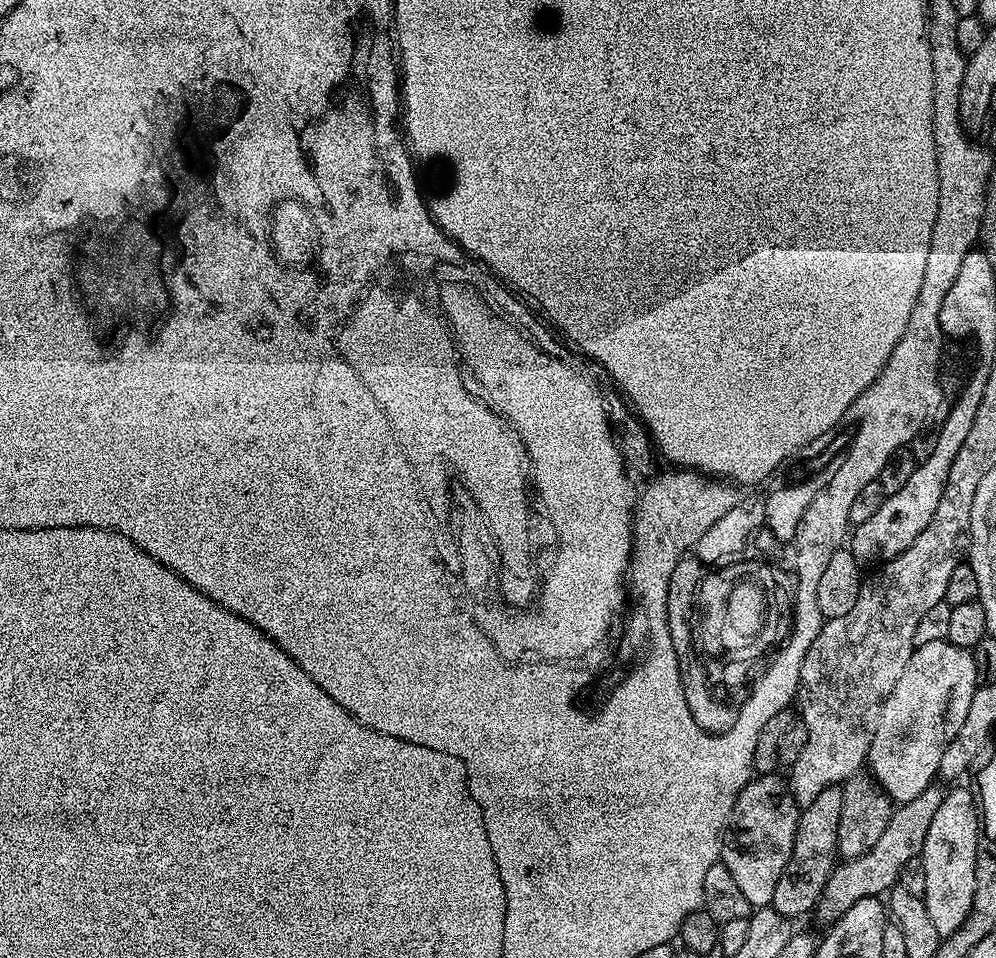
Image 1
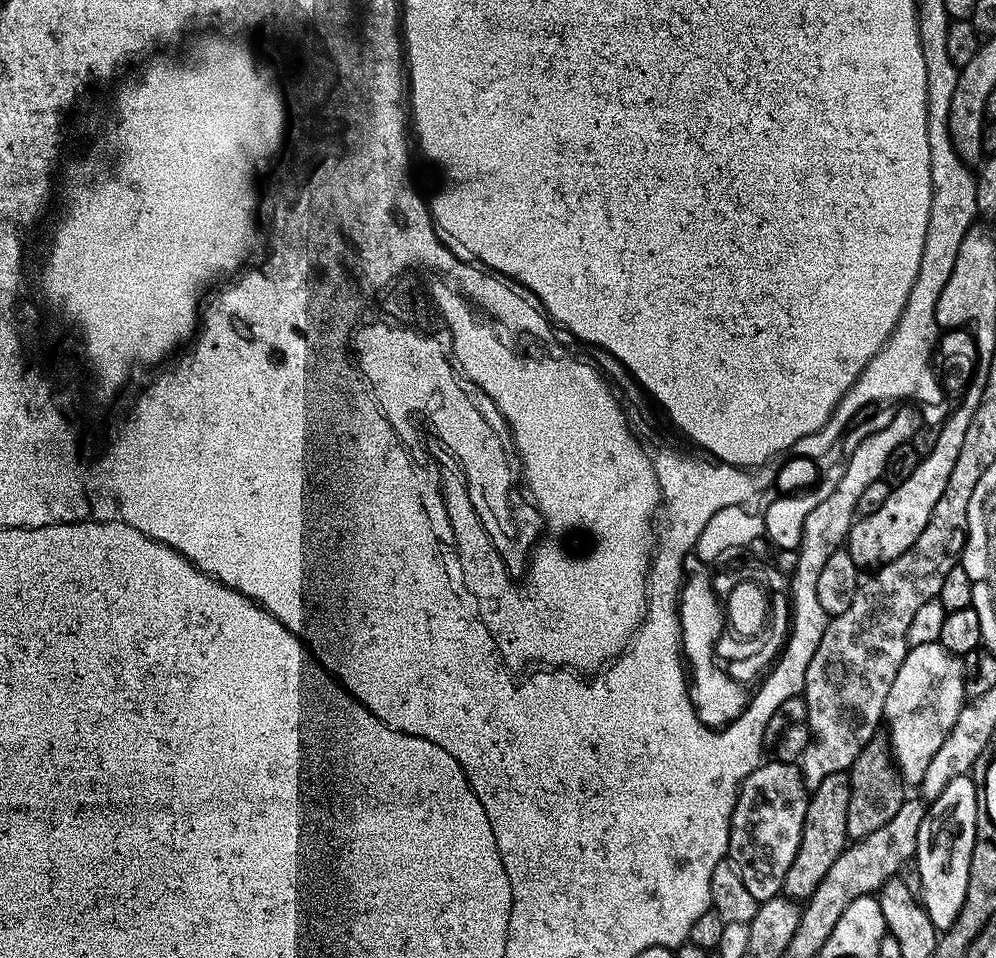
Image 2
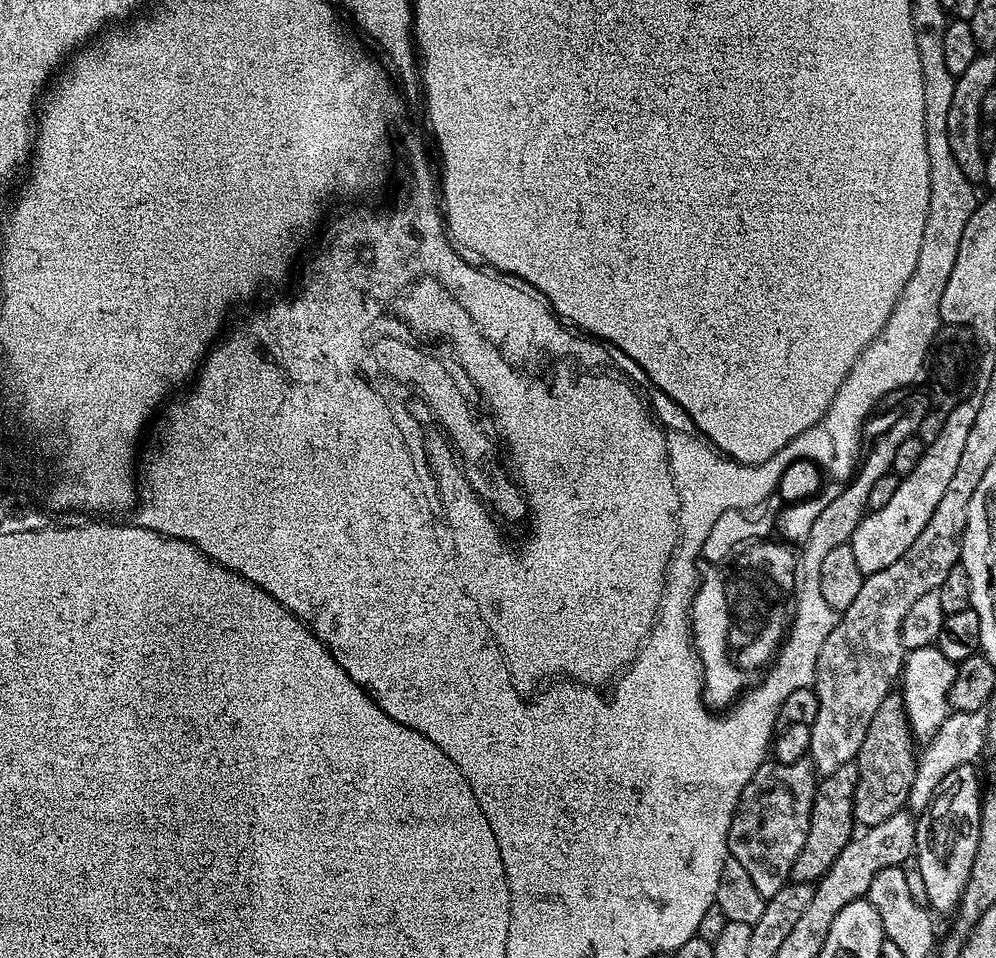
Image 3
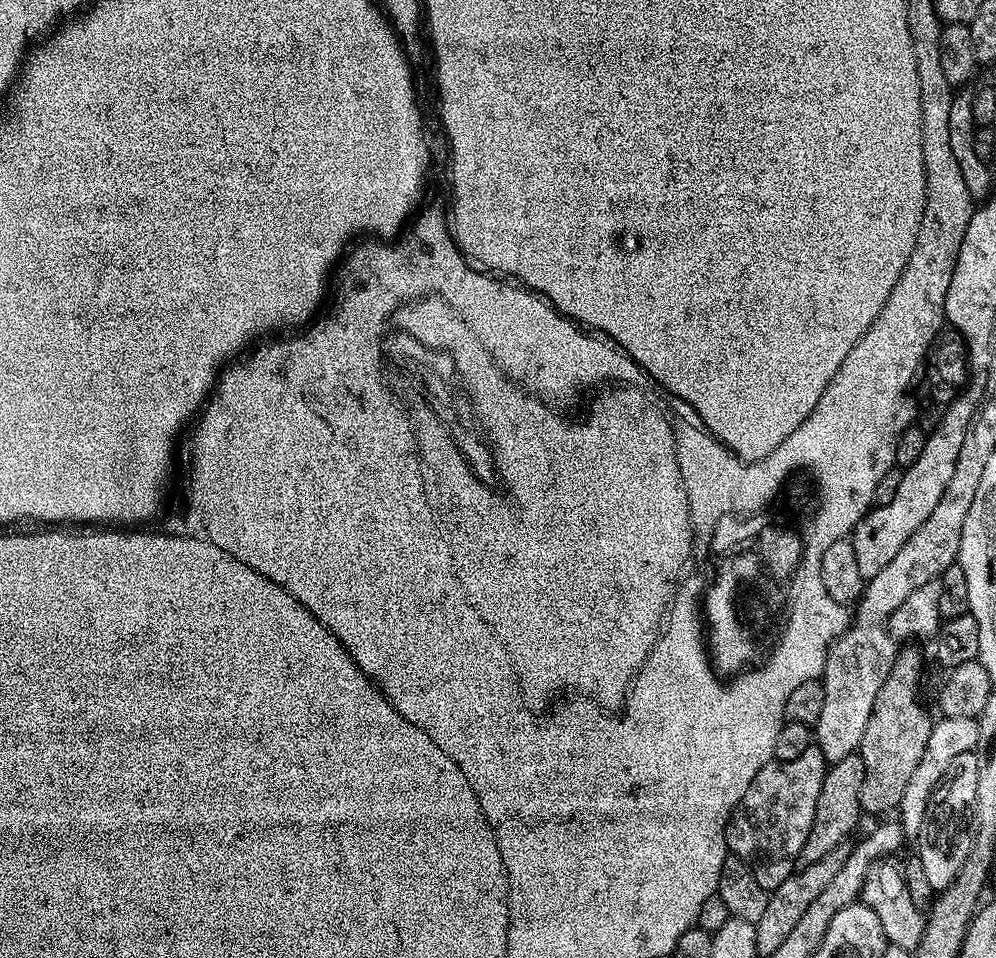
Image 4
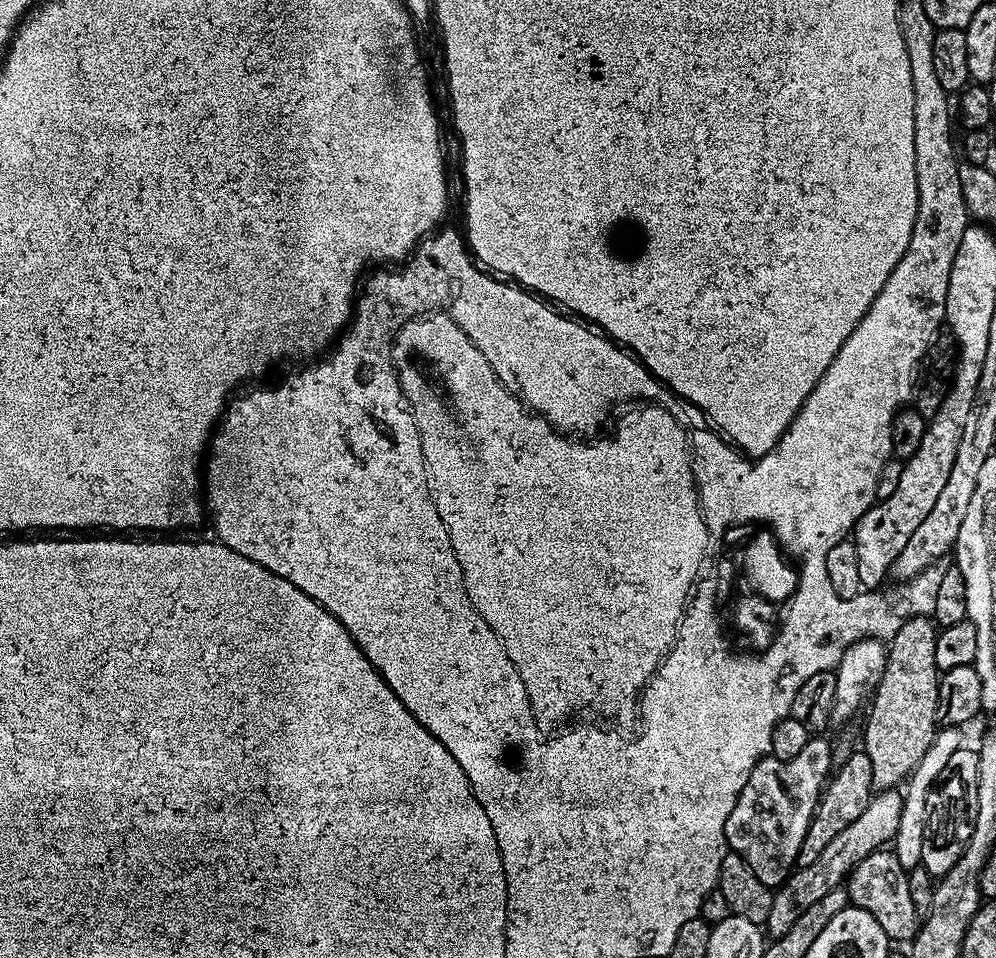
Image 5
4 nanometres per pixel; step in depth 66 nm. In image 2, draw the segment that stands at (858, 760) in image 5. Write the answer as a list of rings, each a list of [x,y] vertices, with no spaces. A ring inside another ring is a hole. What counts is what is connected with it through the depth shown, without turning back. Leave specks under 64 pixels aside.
[[[848,772],[829,774],[822,778],[818,786],[811,789],[806,810],[806,822],[802,826],[802,842],[798,846],[798,854],[794,854],[794,862],[790,862],[790,870],[786,870],[783,895],[797,901],[807,901],[814,894],[818,882],[826,878],[830,866],[848,847],[848,831],[846,830],[846,810],[850,810],[850,778]]]

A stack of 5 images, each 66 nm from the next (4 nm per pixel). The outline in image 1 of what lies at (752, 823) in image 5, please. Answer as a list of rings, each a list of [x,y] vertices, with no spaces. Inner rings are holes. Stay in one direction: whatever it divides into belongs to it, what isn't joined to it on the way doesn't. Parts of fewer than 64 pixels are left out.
[[[760,774],[749,780],[748,785],[736,795],[732,813],[728,815],[728,827],[725,828],[720,841],[719,863],[730,870],[734,883],[738,885],[746,902],[750,902],[753,909],[769,907],[774,898],[774,886],[778,886],[778,878],[786,870],[786,862],[790,862],[790,854],[794,846],[794,834],[800,821],[801,809],[792,797],[792,790],[787,779],[780,774]]]

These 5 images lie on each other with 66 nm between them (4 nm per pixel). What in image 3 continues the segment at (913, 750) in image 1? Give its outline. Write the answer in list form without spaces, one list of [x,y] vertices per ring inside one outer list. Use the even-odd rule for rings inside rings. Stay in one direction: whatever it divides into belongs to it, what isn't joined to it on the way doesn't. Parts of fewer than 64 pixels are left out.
[[[935,646],[914,648],[905,655],[904,667],[898,681],[898,695],[904,699],[906,718],[912,727],[912,735],[917,741],[932,740],[934,734],[938,734],[938,728],[946,722],[956,677],[956,665]]]

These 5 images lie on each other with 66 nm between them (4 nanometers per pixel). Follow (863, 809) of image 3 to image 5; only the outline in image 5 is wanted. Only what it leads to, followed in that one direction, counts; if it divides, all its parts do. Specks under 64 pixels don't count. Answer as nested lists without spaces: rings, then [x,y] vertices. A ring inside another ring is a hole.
[[[910,616],[887,641],[886,666],[870,696],[872,713],[864,724],[862,744],[862,750],[870,758],[873,789],[892,790],[903,785],[934,742],[938,731],[936,711],[940,685],[934,662],[937,631],[937,625],[929,617]]]

